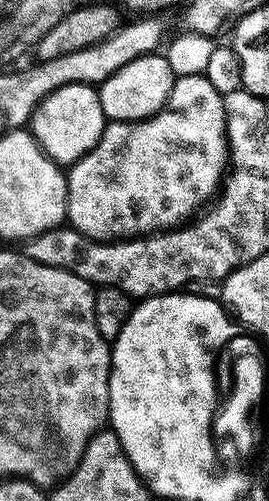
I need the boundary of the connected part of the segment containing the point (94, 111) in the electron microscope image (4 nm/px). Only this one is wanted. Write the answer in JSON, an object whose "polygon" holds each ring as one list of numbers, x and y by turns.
{"polygon":[[64,84,40,102,32,115,30,131,49,158,70,167,97,145,107,122,99,90,93,84]]}

